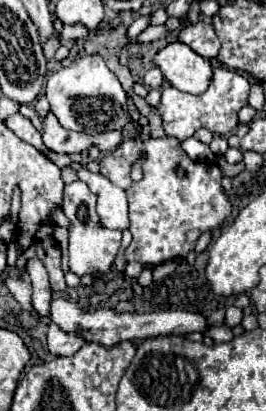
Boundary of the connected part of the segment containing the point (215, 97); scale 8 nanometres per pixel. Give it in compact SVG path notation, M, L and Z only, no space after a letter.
M215 68L213 70L213 80L209 88L199 94L187 94L181 92L173 86L165 86L161 92L161 102L157 106L161 118L163 118L163 130L167 136L175 136L177 140L187 140L195 134L199 128L207 128L213 134L229 134L233 128L237 128L239 120L237 114L243 106L247 106L247 96L249 96L249 82L241 74L229 68Z

